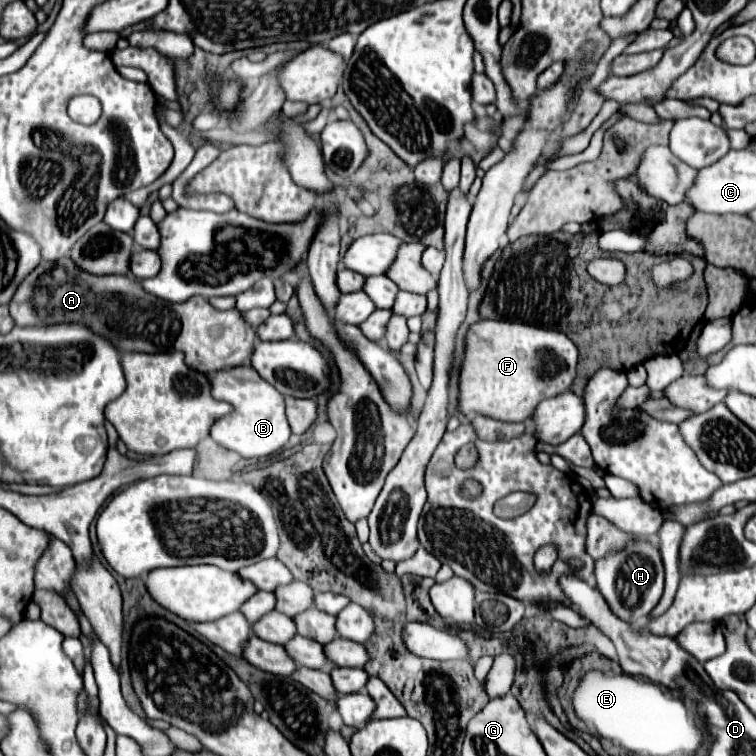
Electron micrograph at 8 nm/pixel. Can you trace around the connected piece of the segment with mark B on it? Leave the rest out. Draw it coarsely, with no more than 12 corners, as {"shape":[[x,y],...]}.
{"shape":[[251,365],[211,377],[235,407],[211,439],[245,459],[281,451],[285,397]]}

